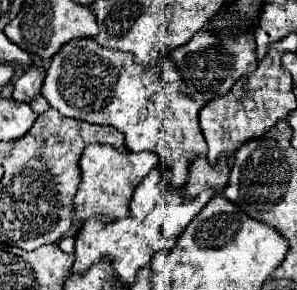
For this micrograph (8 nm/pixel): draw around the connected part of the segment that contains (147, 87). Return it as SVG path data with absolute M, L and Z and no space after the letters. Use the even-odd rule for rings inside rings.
M96 38L70 40L52 56L42 96L62 116L118 128L126 136L126 148L132 152L156 152L160 166L172 174L168 178L170 186L186 184L190 158L206 154L206 142L198 126L198 112L206 102L186 96L186 84L182 84L170 54L158 64L142 68L130 52L102 48Z

